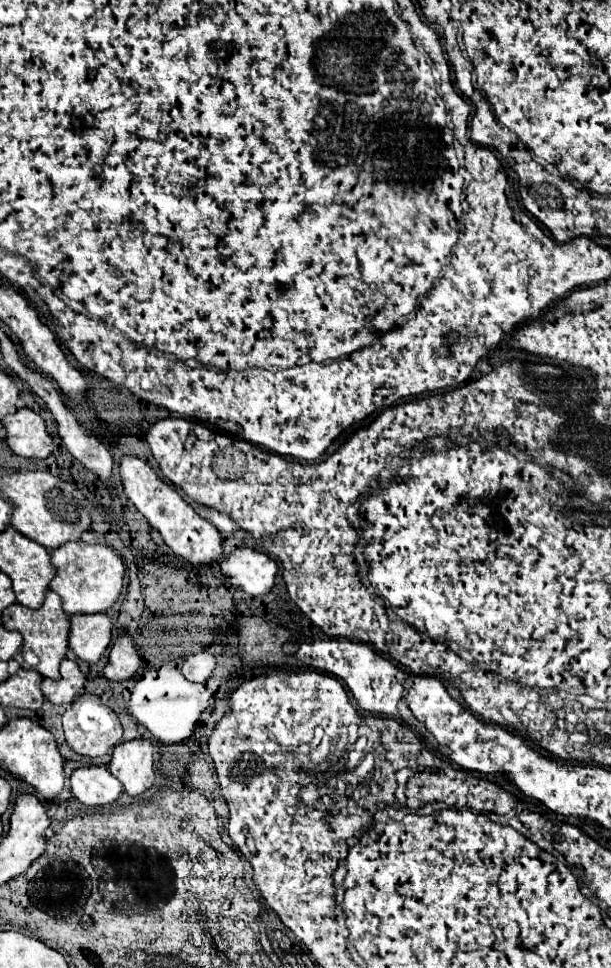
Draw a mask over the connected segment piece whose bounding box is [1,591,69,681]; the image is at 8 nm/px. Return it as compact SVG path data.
M47 591L45 601L39 609L29 609L25 605L13 603L3 611L3 623L5 629L19 631L23 635L23 645L19 653L13 657L23 669L35 669L43 677L59 679L59 661L67 655L67 633L69 633L69 621L67 613L61 609L61 599L57 593Z

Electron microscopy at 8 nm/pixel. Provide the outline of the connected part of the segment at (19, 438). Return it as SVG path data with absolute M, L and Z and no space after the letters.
M23 407L3 419L7 445L15 455L45 459L53 451L51 435L45 431L45 421L31 409Z

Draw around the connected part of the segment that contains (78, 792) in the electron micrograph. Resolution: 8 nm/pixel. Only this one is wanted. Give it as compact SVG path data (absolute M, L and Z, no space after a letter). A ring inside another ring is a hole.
M79 767L71 775L71 789L73 797L79 799L83 805L101 807L113 803L123 785L105 769L105 767Z

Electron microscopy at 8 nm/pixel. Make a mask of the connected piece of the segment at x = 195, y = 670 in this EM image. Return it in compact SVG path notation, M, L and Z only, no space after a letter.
M197 653L185 659L181 673L185 675L185 679L193 683L203 683L213 669L215 669L215 657L209 653Z

